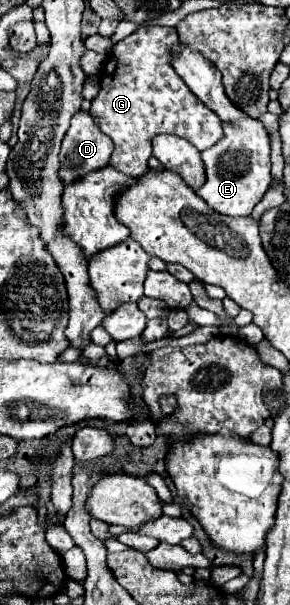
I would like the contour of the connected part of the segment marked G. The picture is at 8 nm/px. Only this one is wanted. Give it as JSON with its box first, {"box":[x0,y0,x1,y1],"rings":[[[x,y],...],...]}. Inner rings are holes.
{"box":[89,24,223,178],"rings":[[[157,24],[139,26],[131,36],[115,44],[111,56],[103,64],[103,72],[99,76],[101,88],[91,102],[89,114],[97,128],[115,144],[109,164],[131,178],[149,168],[147,160],[151,156],[151,138],[161,132],[179,134],[187,142],[193,142],[199,150],[205,150],[223,138],[223,122],[219,116],[191,94],[185,80],[171,64],[179,46],[181,40],[175,28]]]}

